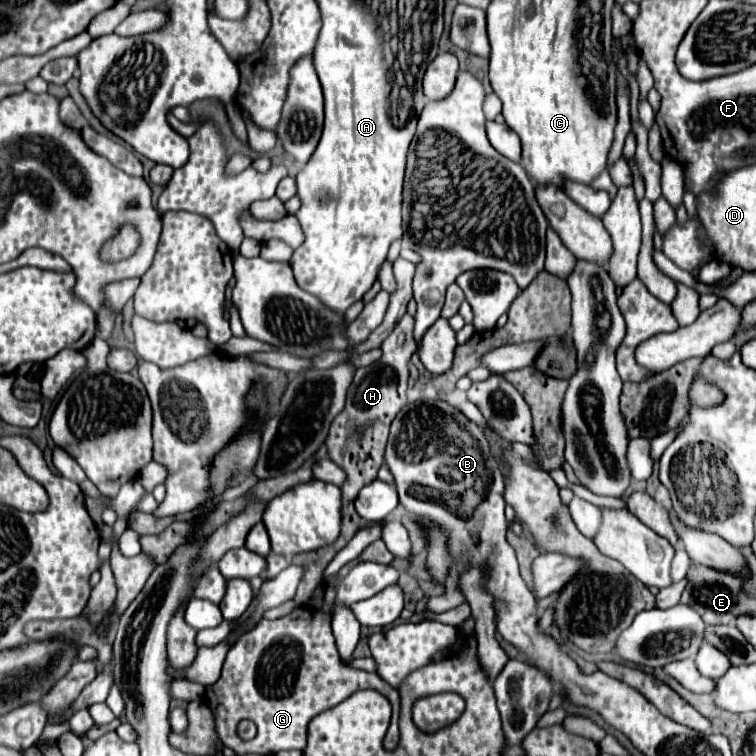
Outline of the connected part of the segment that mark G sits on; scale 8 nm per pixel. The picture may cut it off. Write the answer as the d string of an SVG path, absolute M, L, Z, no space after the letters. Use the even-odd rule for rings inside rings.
M298 606L288 616L278 620L262 620L258 626L246 632L246 636L242 636L242 640L230 648L220 680L206 688L204 699L216 716L218 736L224 746L232 748L236 754L276 754L284 748L306 748L310 720L320 712L344 702L362 688L374 688L390 700L394 712L384 746L394 750L400 740L398 690L390 688L390 684L386 684L380 676L358 672L342 662L334 644L330 614ZM244 718L252 720L258 728L252 742L244 742L236 736L236 726Z

